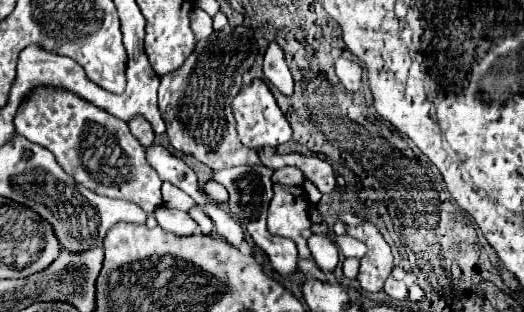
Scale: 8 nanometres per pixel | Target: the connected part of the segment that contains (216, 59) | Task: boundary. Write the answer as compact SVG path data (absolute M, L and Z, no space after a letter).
M237 26L227 34L221 30L213 32L205 40L199 40L181 70L161 76L159 110L163 122L167 124L169 142L177 152L195 156L211 170L261 164L257 150L243 148L239 142L231 112L231 102L241 88L241 76L251 68L255 56L257 44L253 32L245 26Z

